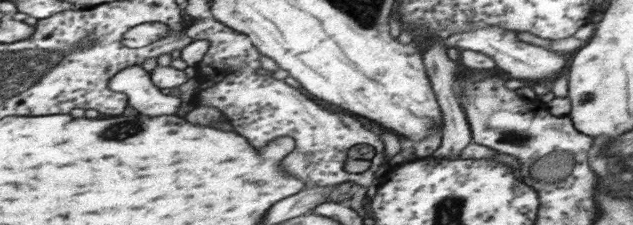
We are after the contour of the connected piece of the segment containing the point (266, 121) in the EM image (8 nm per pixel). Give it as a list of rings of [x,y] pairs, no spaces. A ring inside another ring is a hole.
[[[214,17],[196,19],[186,30],[193,40],[206,39],[210,42],[206,54],[194,69],[199,79],[217,80],[216,84],[196,92],[199,105],[221,109],[235,125],[235,131],[243,133],[243,137],[247,137],[251,145],[259,145],[259,149],[279,137],[294,137],[296,148],[283,165],[287,165],[289,173],[295,173],[295,177],[306,182],[305,189],[338,185],[344,181],[367,188],[376,181],[373,173],[387,159],[385,145],[375,132],[361,125],[348,111],[329,111],[307,99],[308,94],[289,79],[276,80],[270,74],[258,75],[262,53],[248,35],[227,27]],[[353,145],[370,145],[373,148],[374,155],[365,172],[352,174],[343,170],[347,150]]]

